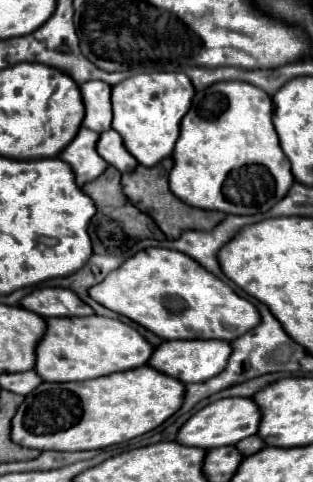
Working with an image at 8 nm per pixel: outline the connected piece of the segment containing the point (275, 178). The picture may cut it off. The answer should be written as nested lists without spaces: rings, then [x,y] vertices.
[[[217,82],[195,94],[189,112],[181,122],[181,134],[173,150],[173,170],[169,172],[171,192],[187,206],[219,210],[225,214],[261,214],[275,206],[295,182],[291,164],[279,146],[273,128],[273,102],[261,88],[247,82]]]

